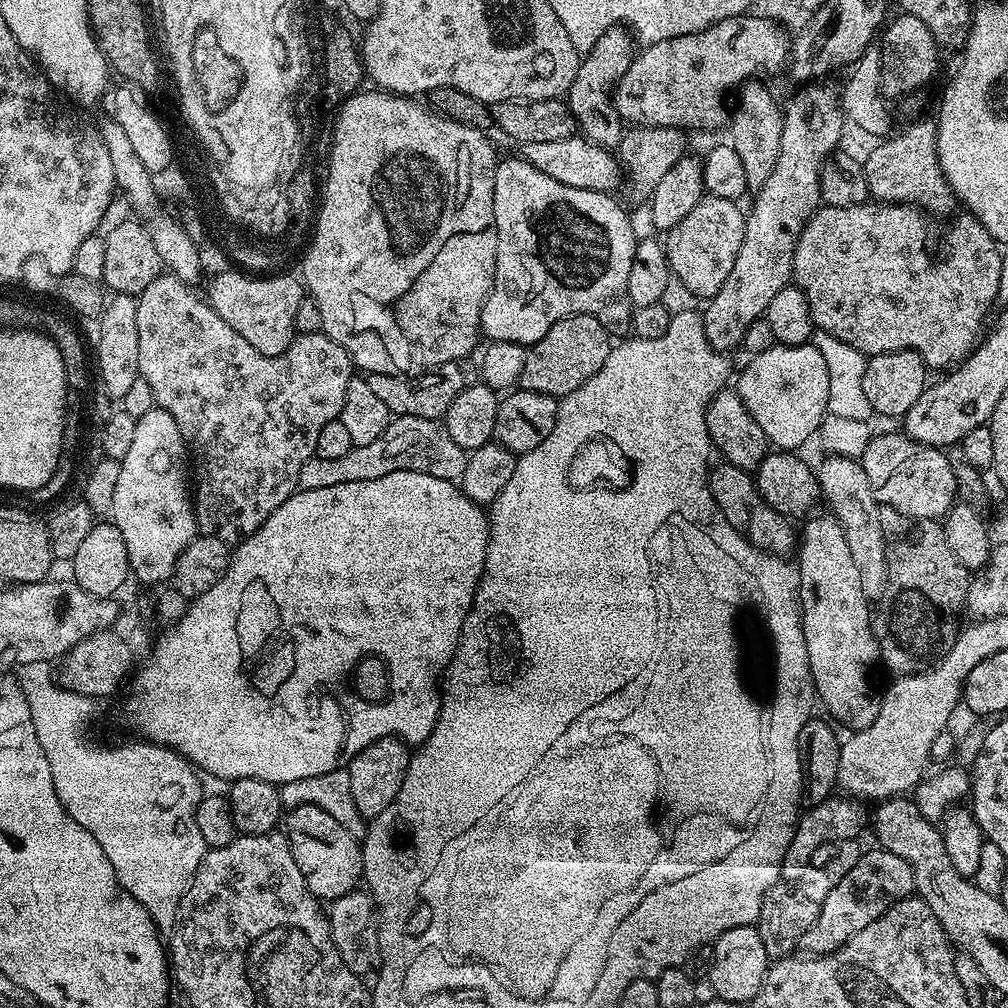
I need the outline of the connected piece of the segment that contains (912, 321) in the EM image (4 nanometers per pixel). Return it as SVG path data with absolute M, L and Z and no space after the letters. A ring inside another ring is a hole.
M869 202L858 206L821 206L817 208L815 214L806 222L806 226L798 238L798 246L794 250L794 262L792 263L794 283L802 290L802 294L806 294L806 302L810 302L813 325L819 331L838 338L838 342L846 342L846 346L854 346L854 350L858 350L866 358L881 356L887 352L910 351L917 352L929 369L948 367L951 369L953 367L953 365L951 366L952 359L962 355L963 352L971 353L974 345L981 339L982 333L985 331L984 319L987 318L992 304L997 303L996 295L1000 285L1001 245L988 233L986 226L982 226L982 222L978 222L970 214L963 215L945 230L944 237L940 240L941 246L944 247L944 253L936 260L935 254L928 249L936 244L936 228L931 224L933 221L921 209L913 205L881 203L877 206L875 203Z

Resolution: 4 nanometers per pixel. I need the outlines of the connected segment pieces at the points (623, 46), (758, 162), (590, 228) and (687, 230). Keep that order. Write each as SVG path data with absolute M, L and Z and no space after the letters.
M623 27L611 28L598 38L581 59L578 74L566 93L566 103L576 118L577 127L585 139L600 147L613 149L624 135L624 122L613 100L615 84L626 74L634 55L634 40Z
M753 78L739 85L735 93L736 109L733 107L730 112L730 125L732 124L730 143L738 158L742 158L742 170L746 170L746 186L748 192L752 194L762 190L766 178L770 178L774 165L778 163L778 149L782 146L784 125L782 104L772 97L771 90L764 84L767 83Z
M522 158L515 159L501 159L496 165L496 173L494 174L494 222L498 234L498 254L496 255L492 289L482 306L482 314L480 315L481 333L489 341L514 342L515 344L531 346L534 342L538 342L538 338L542 338L546 334L546 330L550 330L550 326L554 326L554 322L558 322L567 316L586 314L598 318L598 322L602 322L604 329L613 337L627 337L632 326L634 309L628 297L626 282L630 279L630 262L634 258L638 239L638 233L636 233L635 226L632 225L631 218L628 217L627 210L615 200L617 198L615 195L606 192L591 192L574 186L566 186L562 182L554 182L554 178L550 178L550 174L542 174L542 170L530 166Z
M705 195L666 234L664 253L668 256L668 266L673 277L682 282L687 290L707 302L718 290L722 290L722 282L726 282L730 269L734 267L734 258L738 258L738 249L742 247L744 237L745 209L734 200Z

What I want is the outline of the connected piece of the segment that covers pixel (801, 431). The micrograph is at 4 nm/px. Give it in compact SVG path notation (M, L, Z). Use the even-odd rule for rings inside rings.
M811 342L798 346L786 344L753 356L747 362L749 364L741 372L739 369L738 379L734 384L735 392L740 396L746 410L750 410L754 422L762 426L769 445L780 450L800 450L811 436L813 438L819 433L824 417L829 414L830 373L826 371L826 362L822 359L822 354L818 354Z

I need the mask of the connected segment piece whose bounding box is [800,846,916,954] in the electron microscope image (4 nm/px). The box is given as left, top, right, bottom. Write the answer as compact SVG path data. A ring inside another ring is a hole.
M879 846L873 848L873 852L865 851L858 862L850 866L850 874L846 874L846 878L842 878L842 882L838 882L830 894L826 894L820 904L818 922L806 930L800 943L805 953L836 952L846 942L850 942L858 930L866 930L866 926L877 920L889 906L915 893L914 870L906 859Z

